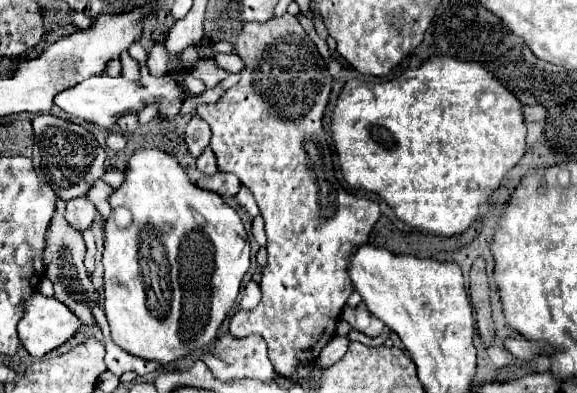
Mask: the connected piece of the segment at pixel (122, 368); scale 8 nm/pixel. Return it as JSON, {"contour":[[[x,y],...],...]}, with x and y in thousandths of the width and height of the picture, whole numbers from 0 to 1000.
{"contour":[[[175,824],[175,840],[179,840],[179,875],[182,875],[182,891],[185,891],[182,926],[185,926],[185,941],[192,941],[199,957],[210,957],[217,947],[234,947],[237,957],[251,957],[251,952],[276,936],[276,926],[227,906],[220,896],[213,896],[206,880],[199,880],[196,865],[192,865],[185,824]]]}

